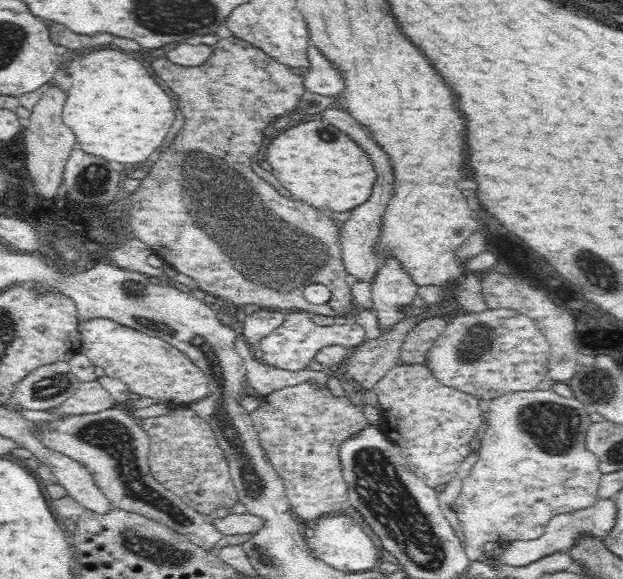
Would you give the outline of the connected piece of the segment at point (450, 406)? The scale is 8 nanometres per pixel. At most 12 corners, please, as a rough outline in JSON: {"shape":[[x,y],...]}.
{"shape":[[399,362],[373,386],[383,434],[446,487],[484,423],[479,399]]}

